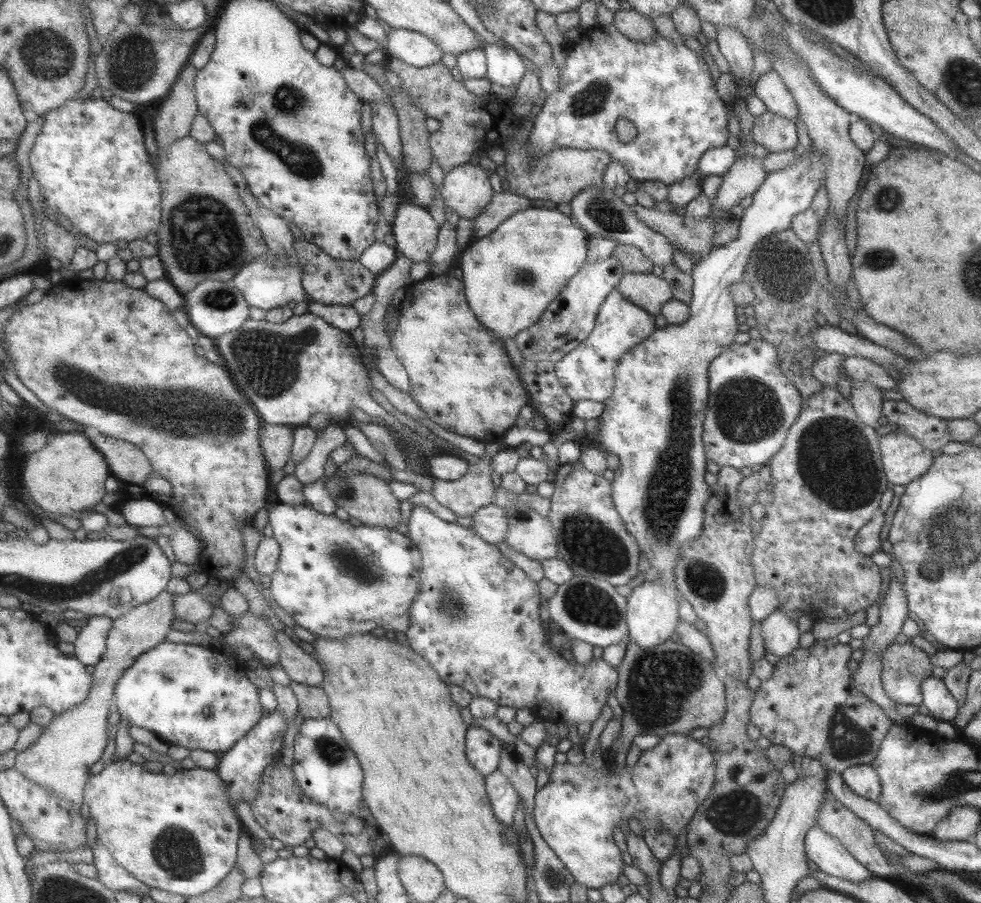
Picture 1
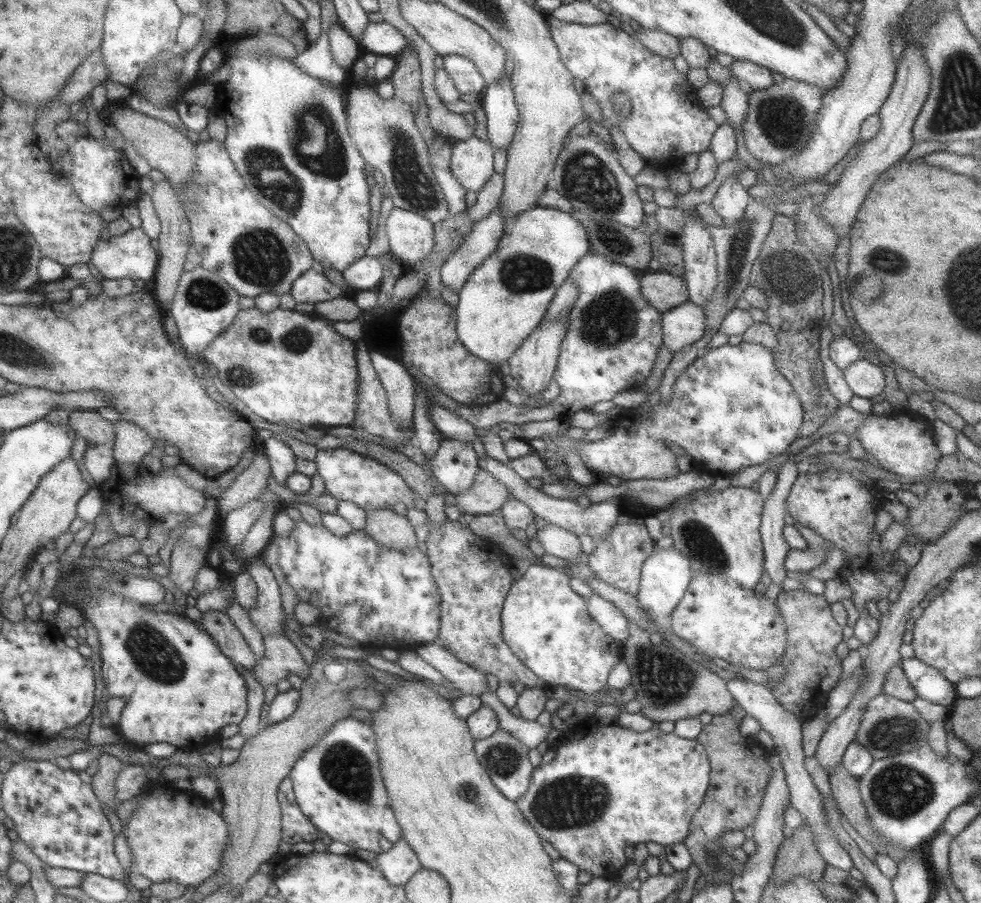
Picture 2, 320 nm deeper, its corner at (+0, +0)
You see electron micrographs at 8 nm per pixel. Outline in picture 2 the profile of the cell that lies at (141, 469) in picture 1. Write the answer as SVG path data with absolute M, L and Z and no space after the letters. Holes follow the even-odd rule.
M72 410L68 414L67 423L88 444L102 445L114 442L114 430L111 422L103 419L95 410Z

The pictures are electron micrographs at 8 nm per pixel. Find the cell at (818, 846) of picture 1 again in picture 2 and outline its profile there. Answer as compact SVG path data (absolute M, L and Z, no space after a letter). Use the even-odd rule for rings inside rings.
M731 679L725 680L727 690L731 693L734 702L739 705L747 715L752 716L757 720L759 727L767 732L774 743L774 747L778 750L778 757L782 769L784 770L784 777L788 786L790 794L790 803L792 807L799 812L803 823L810 826L811 832L814 834L814 843L818 853L826 864L837 868L837 870L849 872L854 866L849 854L843 849L829 827L825 824L825 815L822 805L822 796L813 785L811 777L803 767L803 760L805 755L802 749L802 735L801 726L802 720L793 716L789 711L779 706L776 698L773 696L771 688L765 685L755 684L747 680Z

